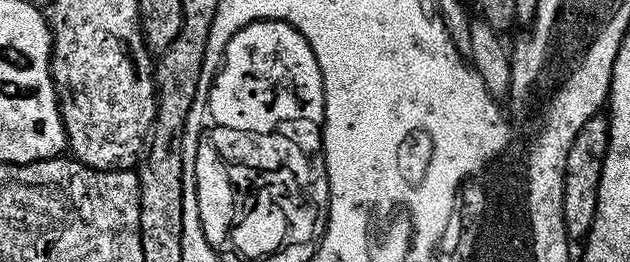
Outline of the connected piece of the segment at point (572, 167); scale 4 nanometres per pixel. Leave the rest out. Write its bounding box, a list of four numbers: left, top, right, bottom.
[564,115,610,241]

